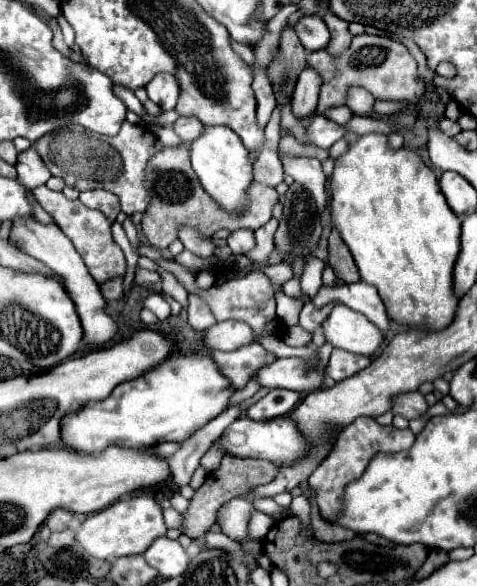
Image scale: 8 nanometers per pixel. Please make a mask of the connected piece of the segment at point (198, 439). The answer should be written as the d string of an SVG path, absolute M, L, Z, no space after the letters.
M233 405L231 409L223 411L221 415L217 415L213 421L209 421L205 427L201 427L199 431L195 431L187 441L181 443L181 449L167 457L167 463L171 465L173 471L173 481L183 487L189 485L193 471L199 467L201 457L205 455L205 451L213 445L213 441L217 441L221 437L221 433L235 421L241 417L241 411L237 405Z

